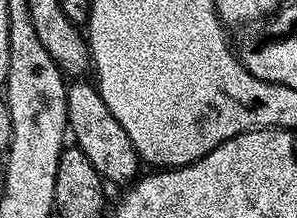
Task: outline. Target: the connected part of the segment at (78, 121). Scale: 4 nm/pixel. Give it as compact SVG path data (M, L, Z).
M82 77L75 78L66 89L69 134L72 137L74 134L73 142L84 153L84 157L92 161L103 180L110 182L111 179L114 183L122 183L121 185L129 184L139 174L138 150L132 145L128 133L124 133L120 121L112 117L108 105L104 105L104 97L100 97L97 86L93 82L85 83L86 81Z

